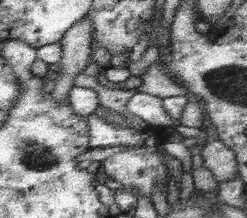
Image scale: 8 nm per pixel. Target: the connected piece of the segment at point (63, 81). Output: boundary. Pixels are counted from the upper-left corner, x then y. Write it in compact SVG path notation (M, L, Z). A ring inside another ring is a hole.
M84 16L60 40L64 50L64 57L58 63L58 78L55 79L51 98L57 104L70 100L71 90L75 88L73 79L79 74L87 73L94 66L91 62L93 48L94 24L92 18Z

